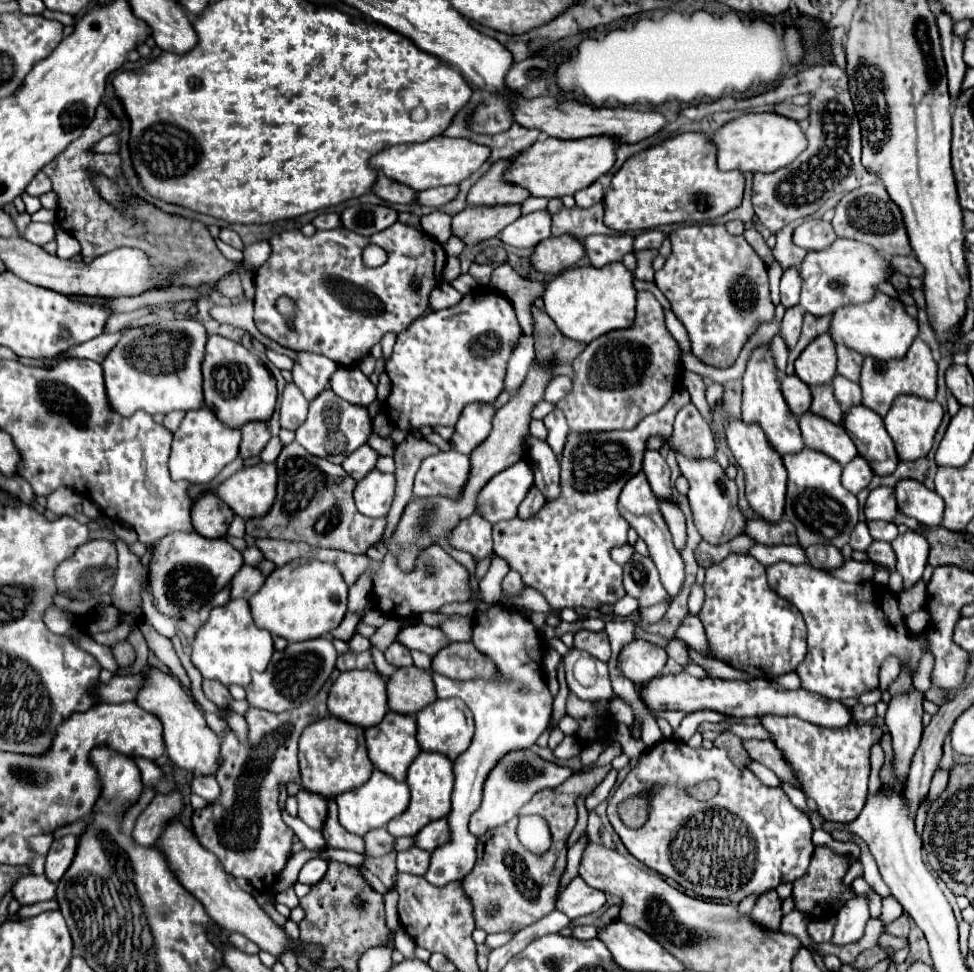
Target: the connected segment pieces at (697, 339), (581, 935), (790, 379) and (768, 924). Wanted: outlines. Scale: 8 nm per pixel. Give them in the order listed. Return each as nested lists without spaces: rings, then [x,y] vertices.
[[[694,224],[670,232],[672,254],[654,282],[684,324],[692,354],[714,368],[736,362],[752,326],[774,318],[766,266],[744,236],[728,234],[724,224]]]
[[[574,926],[574,928],[572,928],[572,936],[578,938],[578,940],[596,938],[596,932],[598,932],[596,926]]]
[[[784,376],[780,382],[782,382],[782,394],[792,414],[796,416],[804,414],[810,408],[810,400],[812,400],[808,384],[804,384],[798,376]]]
[[[776,890],[766,892],[766,894],[760,896],[758,902],[754,904],[754,908],[752,908],[752,912],[750,912],[750,920],[752,920],[756,926],[760,926],[762,930],[776,932],[778,926],[780,926],[780,918],[782,918],[780,906],[782,906],[782,902],[778,900]]]

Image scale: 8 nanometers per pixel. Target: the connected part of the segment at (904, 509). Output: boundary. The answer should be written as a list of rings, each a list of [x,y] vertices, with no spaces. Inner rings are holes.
[[[900,480],[894,486],[894,494],[898,500],[898,508],[902,514],[930,526],[930,524],[940,524],[940,516],[944,512],[944,502],[934,490],[928,490],[924,484],[916,480]]]

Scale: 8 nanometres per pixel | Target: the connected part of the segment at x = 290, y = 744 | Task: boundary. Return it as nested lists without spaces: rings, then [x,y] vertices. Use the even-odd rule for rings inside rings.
[[[346,652],[338,656],[336,668],[322,690],[296,710],[272,714],[258,708],[248,708],[244,714],[248,722],[248,740],[240,742],[238,736],[228,730],[220,744],[220,764],[216,780],[220,784],[220,796],[206,808],[194,810],[192,830],[200,844],[214,852],[222,862],[224,870],[234,878],[246,878],[262,894],[270,894],[276,876],[286,866],[292,854],[294,832],[284,824],[278,810],[280,784],[300,782],[298,770],[298,738],[302,730],[328,716],[326,698],[334,680],[346,670],[374,670],[370,652]]]

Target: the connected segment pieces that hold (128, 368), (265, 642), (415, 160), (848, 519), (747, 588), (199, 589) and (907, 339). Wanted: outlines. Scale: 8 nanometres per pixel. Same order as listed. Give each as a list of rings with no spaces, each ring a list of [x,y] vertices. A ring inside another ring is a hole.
[[[162,318],[154,324],[146,324],[142,328],[128,330],[102,362],[106,396],[108,396],[110,408],[114,412],[118,412],[120,416],[132,416],[138,410],[142,410],[146,414],[168,414],[172,410],[188,412],[188,410],[202,408],[204,396],[202,396],[200,366],[204,360],[206,342],[208,342],[206,328],[192,318]]]
[[[236,598],[226,606],[214,608],[204,626],[200,626],[192,642],[192,662],[202,672],[204,678],[220,680],[224,686],[238,684],[248,686],[252,672],[264,672],[268,660],[272,658],[274,646],[268,630],[260,630],[250,614],[248,600]]]
[[[436,136],[420,144],[398,144],[392,148],[384,148],[376,156],[370,158],[370,168],[380,170],[386,178],[400,182],[412,190],[426,190],[436,186],[448,186],[448,184],[460,184],[462,180],[470,178],[474,172],[480,170],[480,166],[488,160],[490,148],[474,144],[464,138],[444,138]]]
[[[802,448],[796,454],[782,456],[788,470],[788,494],[784,518],[796,526],[800,544],[832,544],[842,548],[858,522],[858,500],[842,486],[842,466],[824,452]]]
[[[730,554],[722,562],[712,564],[706,570],[704,580],[704,604],[700,610],[700,620],[704,624],[704,634],[708,640],[708,656],[726,662],[732,668],[746,672],[752,678],[772,680],[776,676],[794,672],[796,666],[806,656],[806,624],[800,612],[782,600],[766,582],[764,566],[748,554]]]
[[[198,532],[168,534],[148,546],[148,550],[152,552],[148,564],[148,592],[154,598],[156,610],[172,622],[196,614],[218,590],[230,584],[244,564],[242,554],[224,538],[208,540]]]
[[[876,294],[876,298],[866,304],[852,304],[838,308],[834,312],[830,334],[836,344],[844,344],[860,352],[862,356],[874,356],[878,360],[894,360],[902,358],[908,352],[912,340],[918,334],[918,322],[916,318],[906,314],[904,306],[898,300],[886,294]]]

